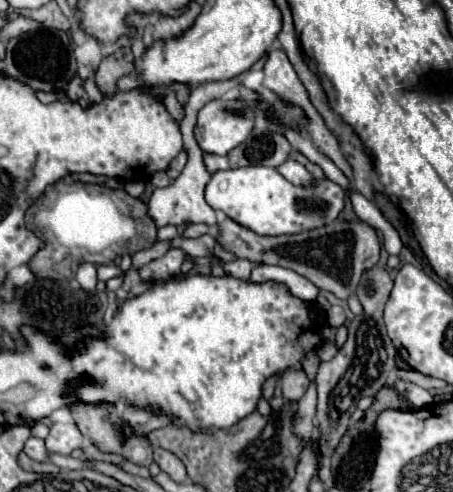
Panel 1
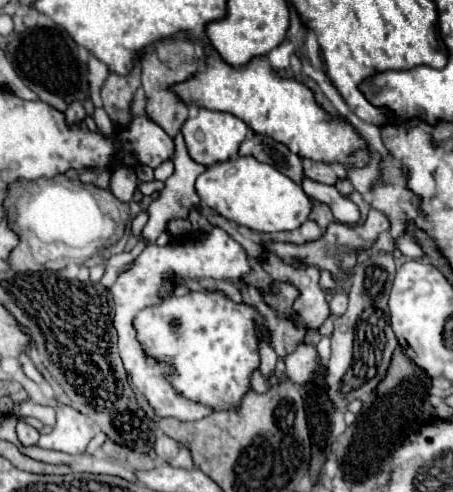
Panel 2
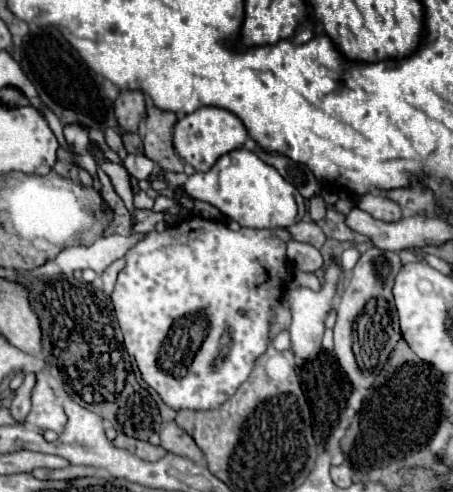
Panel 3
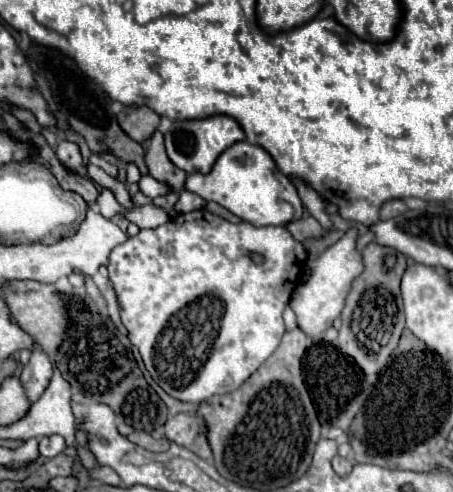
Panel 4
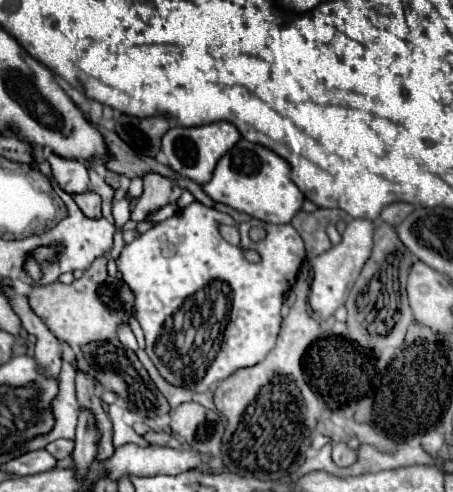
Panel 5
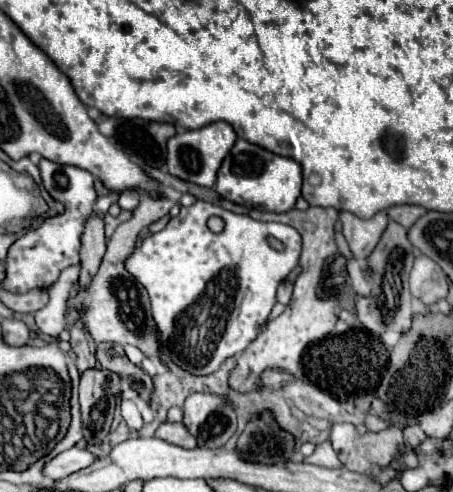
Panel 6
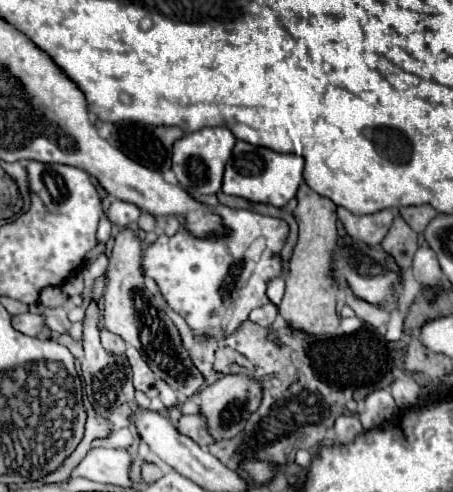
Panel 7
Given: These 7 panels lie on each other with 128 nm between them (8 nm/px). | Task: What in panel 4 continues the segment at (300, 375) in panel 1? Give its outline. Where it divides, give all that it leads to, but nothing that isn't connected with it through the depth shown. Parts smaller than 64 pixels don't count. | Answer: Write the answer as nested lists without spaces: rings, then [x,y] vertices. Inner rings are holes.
[[[348,230],[344,238],[340,238],[334,246],[330,246],[318,258],[310,260],[308,268],[310,268],[310,278],[294,288],[290,298],[290,308],[298,318],[298,328],[312,338],[326,332],[332,326],[334,318],[340,316],[350,284],[362,272],[362,258],[360,252],[356,252],[356,230]]]

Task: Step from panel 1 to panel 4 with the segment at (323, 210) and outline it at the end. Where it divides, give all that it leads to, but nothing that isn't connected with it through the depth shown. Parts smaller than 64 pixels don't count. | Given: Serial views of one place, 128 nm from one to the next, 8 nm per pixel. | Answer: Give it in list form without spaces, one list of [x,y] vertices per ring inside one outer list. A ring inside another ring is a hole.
[[[246,140],[236,142],[232,148],[224,150],[212,172],[190,174],[184,182],[184,190],[198,194],[204,200],[218,202],[252,226],[286,226],[288,222],[302,218],[304,210],[296,188],[276,168],[272,156],[264,148],[252,146]],[[142,176],[140,178],[140,190],[150,198],[164,196],[164,192],[168,192],[168,188],[164,188],[164,184],[160,184],[158,180],[152,180],[152,176]]]

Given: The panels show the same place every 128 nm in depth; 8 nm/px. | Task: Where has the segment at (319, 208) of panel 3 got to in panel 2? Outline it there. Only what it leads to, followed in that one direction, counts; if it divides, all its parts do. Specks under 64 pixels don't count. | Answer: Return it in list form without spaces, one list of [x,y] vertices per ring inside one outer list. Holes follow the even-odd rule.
[[[302,160],[302,164],[304,164],[304,174],[322,184],[336,184],[336,180],[347,176],[346,169],[344,170],[340,164],[326,164],[312,160]]]

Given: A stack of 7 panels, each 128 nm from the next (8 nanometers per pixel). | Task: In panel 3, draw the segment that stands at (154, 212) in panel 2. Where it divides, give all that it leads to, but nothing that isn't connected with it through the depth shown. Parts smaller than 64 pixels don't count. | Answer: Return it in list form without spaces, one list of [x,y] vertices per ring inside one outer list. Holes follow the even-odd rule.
[[[108,234],[98,238],[92,246],[74,246],[74,248],[66,248],[56,256],[56,264],[66,270],[66,272],[74,272],[74,270],[86,270],[92,268],[94,272],[102,274],[104,268],[108,268],[114,260],[122,258],[128,248],[136,246],[140,240],[144,240],[144,236],[148,234],[130,234],[130,236],[118,236],[118,234]]]

